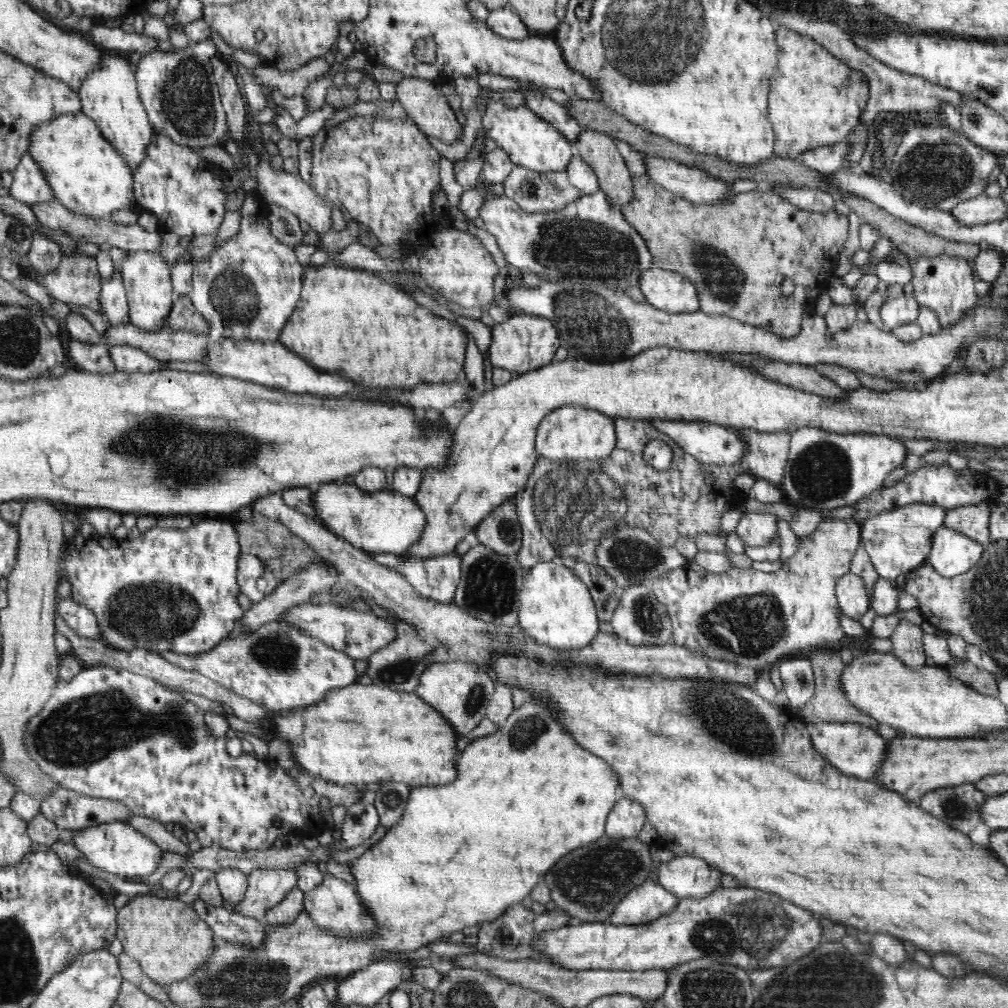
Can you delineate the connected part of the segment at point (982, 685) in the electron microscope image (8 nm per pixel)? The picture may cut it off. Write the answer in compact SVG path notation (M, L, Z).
M970 661L956 663L956 666L955 664L950 664L946 666L946 669L952 676L956 676L958 680L962 680L966 686L977 690L980 694L994 698L999 696L998 680L995 675L978 668Z

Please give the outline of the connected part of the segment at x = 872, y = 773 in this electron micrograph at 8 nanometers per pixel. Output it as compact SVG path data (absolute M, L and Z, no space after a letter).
M822 722L808 725L814 749L840 773L849 777L875 782L876 774L888 752L887 741L878 732L860 723Z

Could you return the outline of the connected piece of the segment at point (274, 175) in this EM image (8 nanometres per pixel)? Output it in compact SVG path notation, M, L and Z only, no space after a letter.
M260 161L257 166L257 176L254 179L252 186L256 187L256 191L268 203L287 208L293 212L299 220L308 222L310 228L315 230L320 238L324 237L328 230L334 228L332 223L332 205L328 204L321 196L316 194L316 191L306 183L302 177L287 173L283 167L272 169L269 161Z

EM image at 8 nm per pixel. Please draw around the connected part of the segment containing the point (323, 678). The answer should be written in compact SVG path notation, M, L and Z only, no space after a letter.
M240 619L236 628L209 651L188 655L165 650L161 655L168 662L211 678L234 694L261 704L272 712L288 712L316 705L329 690L358 682L355 659L330 648L298 627L271 620L248 633L242 626L244 621Z

